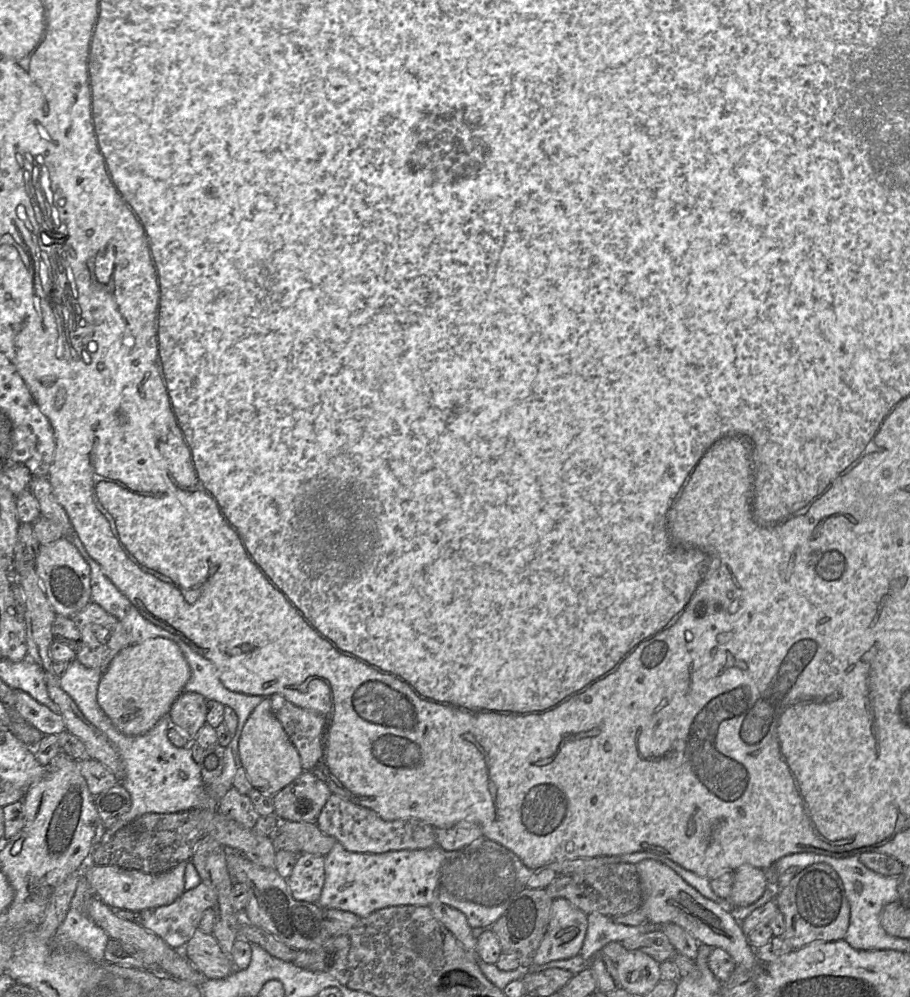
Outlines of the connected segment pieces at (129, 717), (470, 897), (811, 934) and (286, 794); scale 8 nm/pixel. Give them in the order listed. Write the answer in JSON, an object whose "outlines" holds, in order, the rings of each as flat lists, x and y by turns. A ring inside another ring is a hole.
{"outlines":[[[156,637,122,649,102,673,97,702,113,726,127,736,149,731,169,710,191,675,181,649,171,640]],[[481,837,470,845,456,850,456,851,445,851,442,848,435,846,430,849,423,850,400,850,400,851,389,851,380,854,361,854,347,851,340,843,336,842,331,851,324,857,324,868,325,868,325,881,322,889,320,899,317,904,323,910,326,909,337,909,345,912,352,913,359,918,369,916,371,913,392,906,431,906,433,904,445,904,453,907,462,912,472,929,474,928,491,928,491,926,501,917,501,915,507,910,509,904,513,898,526,887,527,880,529,879,532,870,527,868,523,862,509,849,503,845]],[[815,863,799,873,775,898,785,919,785,931,779,936,793,949,800,949,813,942,843,940,850,921,850,906,843,883,837,872,828,864]],[[303,771,272,797,274,814,280,821,316,823,330,796,324,781,313,772]]]}

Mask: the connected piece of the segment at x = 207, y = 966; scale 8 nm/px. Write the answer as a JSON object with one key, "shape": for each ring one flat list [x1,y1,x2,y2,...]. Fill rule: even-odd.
{"shape":[[199,928,185,944,183,954,206,980,225,978,235,970,230,956,223,953,215,937]]}

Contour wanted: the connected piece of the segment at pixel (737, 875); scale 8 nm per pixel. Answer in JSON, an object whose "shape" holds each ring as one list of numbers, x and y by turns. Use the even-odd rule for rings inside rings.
{"shape":[[744,864,733,872,733,885,728,903,733,907,745,907,756,902,767,887,765,872]]}

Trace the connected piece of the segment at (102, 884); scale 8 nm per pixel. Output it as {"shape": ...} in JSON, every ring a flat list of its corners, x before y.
{"shape":[[189,861,160,874,146,874,118,866,86,865,83,875,92,893,113,910,128,910,141,913,145,910,173,903,184,892,184,872]]}

